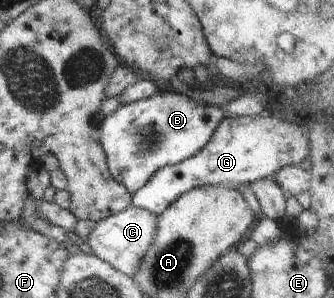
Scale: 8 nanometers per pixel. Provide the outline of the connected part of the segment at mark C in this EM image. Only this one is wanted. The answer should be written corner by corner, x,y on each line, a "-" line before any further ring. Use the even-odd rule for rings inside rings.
130,205
125,211
98,221
89,235
88,243
95,256
133,279
147,249
153,245
155,233
157,233
157,215
147,209
139,209
139,207

